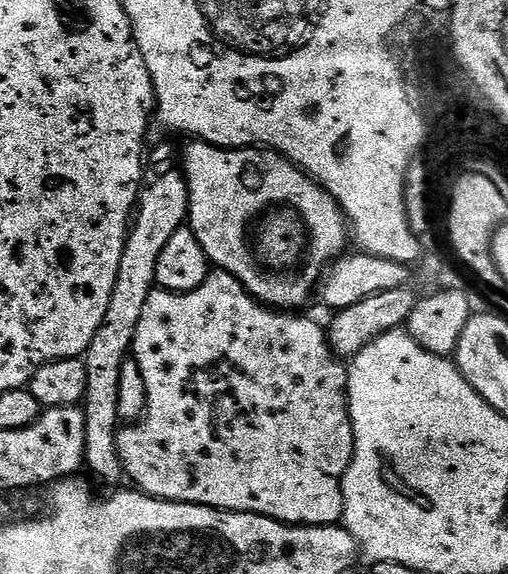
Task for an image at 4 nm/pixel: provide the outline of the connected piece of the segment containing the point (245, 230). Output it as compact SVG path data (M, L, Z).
M195 139L187 146L186 152L181 153L180 163L182 171L186 173L186 185L190 195L190 215L188 227L196 234L200 246L204 246L204 254L210 259L215 269L232 274L241 282L255 300L260 301L275 310L302 310L310 300L310 295L315 295L320 281L327 267L334 263L339 256L347 251L346 236L348 240L348 221L342 215L342 207L332 198L330 192L320 187L312 177L306 175L297 164L293 164L287 156L272 152L261 146L257 148L217 148L214 144L207 144L205 140Z

